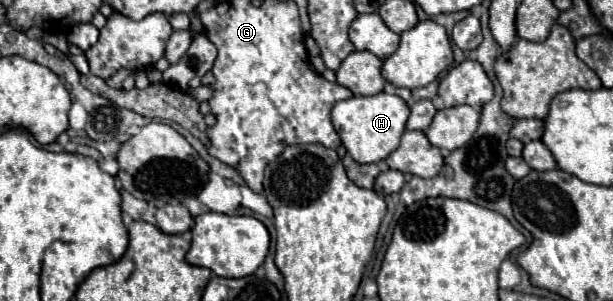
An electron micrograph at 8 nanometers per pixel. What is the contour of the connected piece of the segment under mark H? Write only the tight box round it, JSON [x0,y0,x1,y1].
[331,93,409,163]

